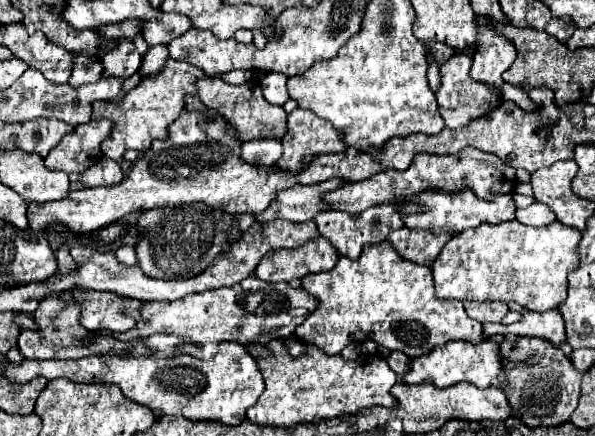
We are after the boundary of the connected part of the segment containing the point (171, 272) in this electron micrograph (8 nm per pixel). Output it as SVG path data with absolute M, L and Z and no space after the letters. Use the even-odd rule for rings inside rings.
M180 205L180 207L164 207L164 209L148 209L138 215L138 243L136 257L140 269L154 279L190 279L200 275L206 267L214 263L220 251L226 249L226 229L230 229L232 217L226 211L206 209L206 205Z

